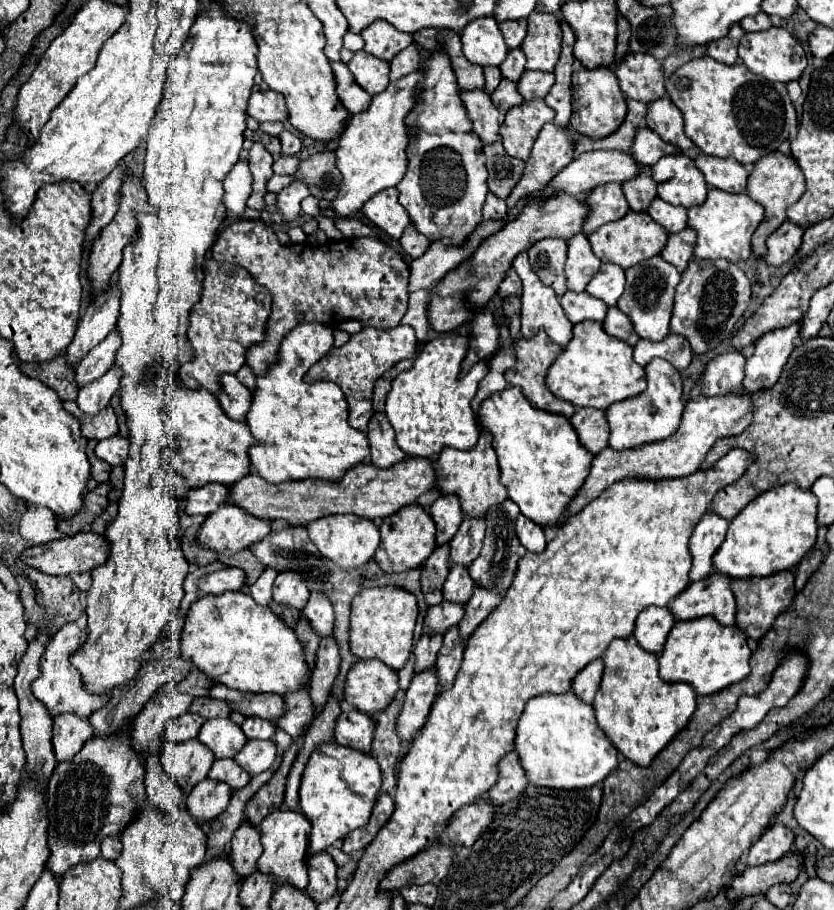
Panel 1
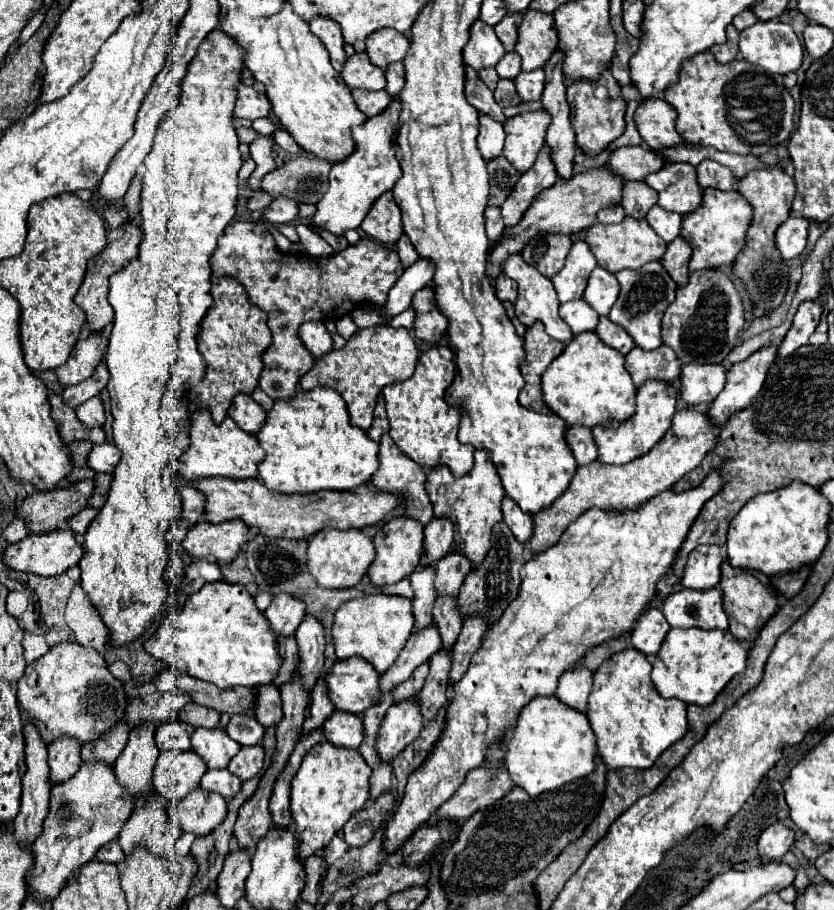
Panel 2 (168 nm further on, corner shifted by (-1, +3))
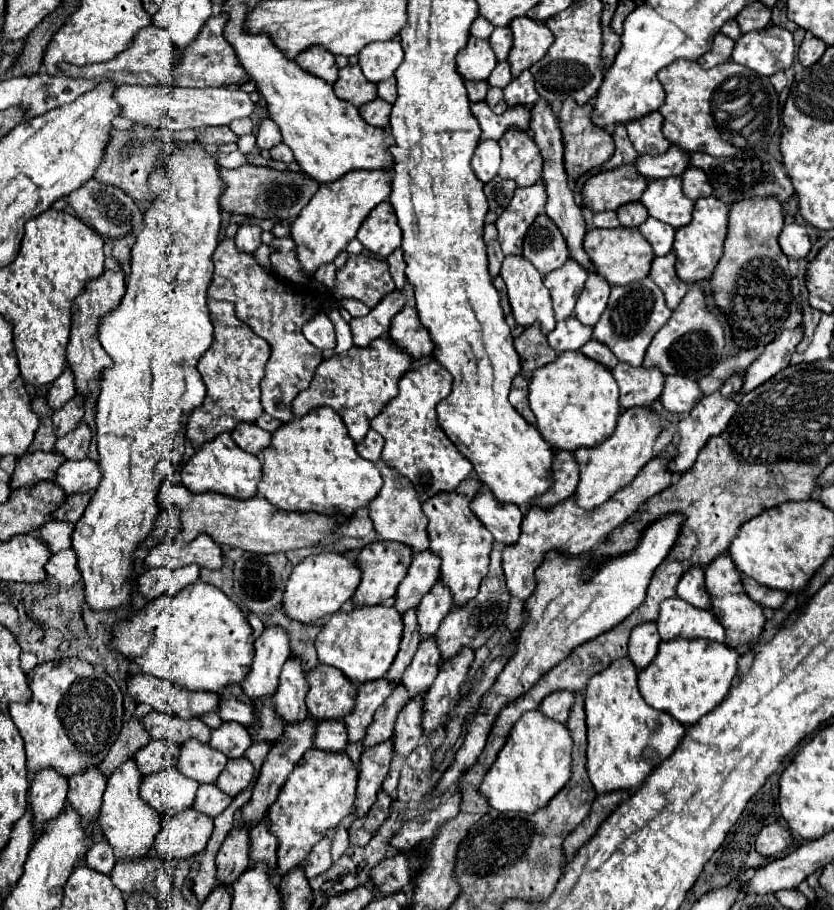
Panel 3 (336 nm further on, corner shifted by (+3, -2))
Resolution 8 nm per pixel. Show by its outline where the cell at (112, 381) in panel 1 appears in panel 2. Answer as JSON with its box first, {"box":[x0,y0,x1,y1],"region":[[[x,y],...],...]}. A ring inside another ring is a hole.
{"box":[77,396,105,428],"region":[[[97,396],[97,398],[91,398],[89,402],[85,402],[85,404],[81,404],[79,408],[77,408],[77,418],[81,420],[81,424],[85,426],[85,428],[97,428],[97,426],[103,426],[103,422],[105,422],[105,414],[103,414],[103,402],[101,402],[101,398]]]}

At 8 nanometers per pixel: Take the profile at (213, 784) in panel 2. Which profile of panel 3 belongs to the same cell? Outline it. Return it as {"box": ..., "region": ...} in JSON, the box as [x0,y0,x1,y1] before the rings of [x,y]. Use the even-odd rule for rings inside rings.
{"box":[193,785,233,817],"region":[[[199,785],[193,809],[201,811],[209,817],[217,817],[229,807],[231,801],[233,801],[233,797],[223,795],[223,791],[217,789],[217,785]]]}

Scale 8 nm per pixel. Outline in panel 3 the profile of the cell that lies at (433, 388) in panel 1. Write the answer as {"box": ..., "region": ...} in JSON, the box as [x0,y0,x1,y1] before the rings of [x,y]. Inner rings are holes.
{"box":[371,359,473,501],"region":[[[429,359],[401,377],[397,397],[393,397],[393,401],[389,401],[371,421],[371,427],[385,439],[381,461],[411,479],[421,501],[427,501],[439,491],[453,491],[473,471],[471,461],[459,453],[437,423],[435,407],[451,393],[451,381],[449,371],[445,371],[435,359]]]}

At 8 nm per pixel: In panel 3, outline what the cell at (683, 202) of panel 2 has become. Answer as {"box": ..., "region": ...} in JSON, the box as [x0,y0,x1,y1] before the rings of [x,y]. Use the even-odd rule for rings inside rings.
{"box":[641,177,693,227],"region":[[[681,177],[653,179],[641,195],[641,203],[647,207],[649,215],[669,223],[671,227],[683,227],[691,221],[693,201],[685,197],[681,187]]]}

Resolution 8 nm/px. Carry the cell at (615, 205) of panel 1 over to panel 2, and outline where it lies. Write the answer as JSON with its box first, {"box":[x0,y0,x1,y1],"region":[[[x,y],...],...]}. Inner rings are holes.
{"box":[597,206,625,224],"region":[[[613,206],[613,208],[605,208],[597,214],[597,220],[601,224],[619,224],[625,218],[625,210],[621,206]]]}

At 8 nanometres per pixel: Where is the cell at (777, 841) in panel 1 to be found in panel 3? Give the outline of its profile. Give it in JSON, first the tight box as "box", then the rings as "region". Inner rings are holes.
{"box":[755,823,793,857],"region":[[[773,823],[773,825],[767,825],[761,829],[761,833],[757,835],[757,841],[755,841],[755,849],[763,857],[773,857],[773,855],[785,851],[791,845],[791,841],[793,841],[791,833],[785,831],[783,827],[779,827],[777,823]]]}

